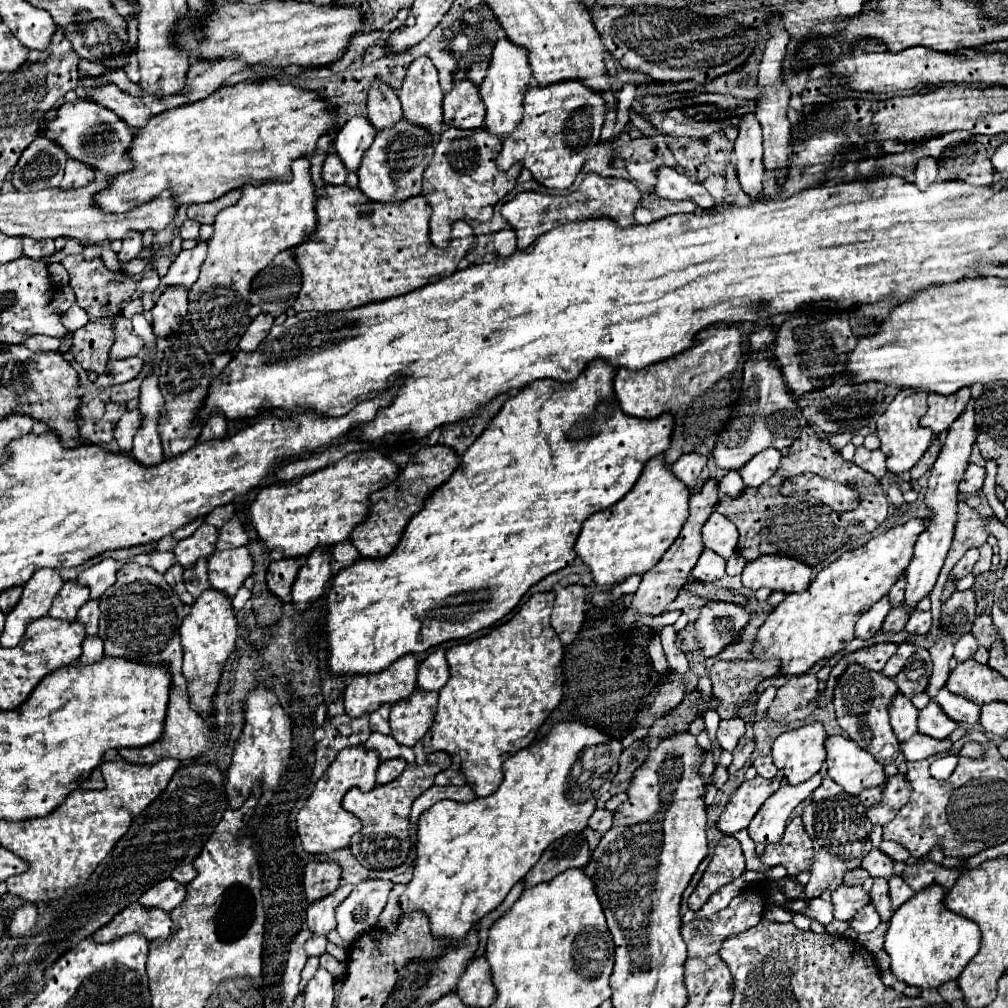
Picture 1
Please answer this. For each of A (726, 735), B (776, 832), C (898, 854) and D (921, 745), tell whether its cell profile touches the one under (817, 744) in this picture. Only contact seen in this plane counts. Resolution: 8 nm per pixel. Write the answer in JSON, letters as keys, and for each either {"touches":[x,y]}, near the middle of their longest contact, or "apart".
{"A":"apart","B":{"touches":[801,782]},"C":"apart","D":"apart"}

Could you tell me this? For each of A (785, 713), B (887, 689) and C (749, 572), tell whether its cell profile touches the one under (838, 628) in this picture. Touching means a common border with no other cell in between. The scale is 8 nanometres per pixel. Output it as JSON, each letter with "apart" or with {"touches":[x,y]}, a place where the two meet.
{"A":{"touches":[798,675]},"B":"apart","C":{"touches":[802,591]}}

